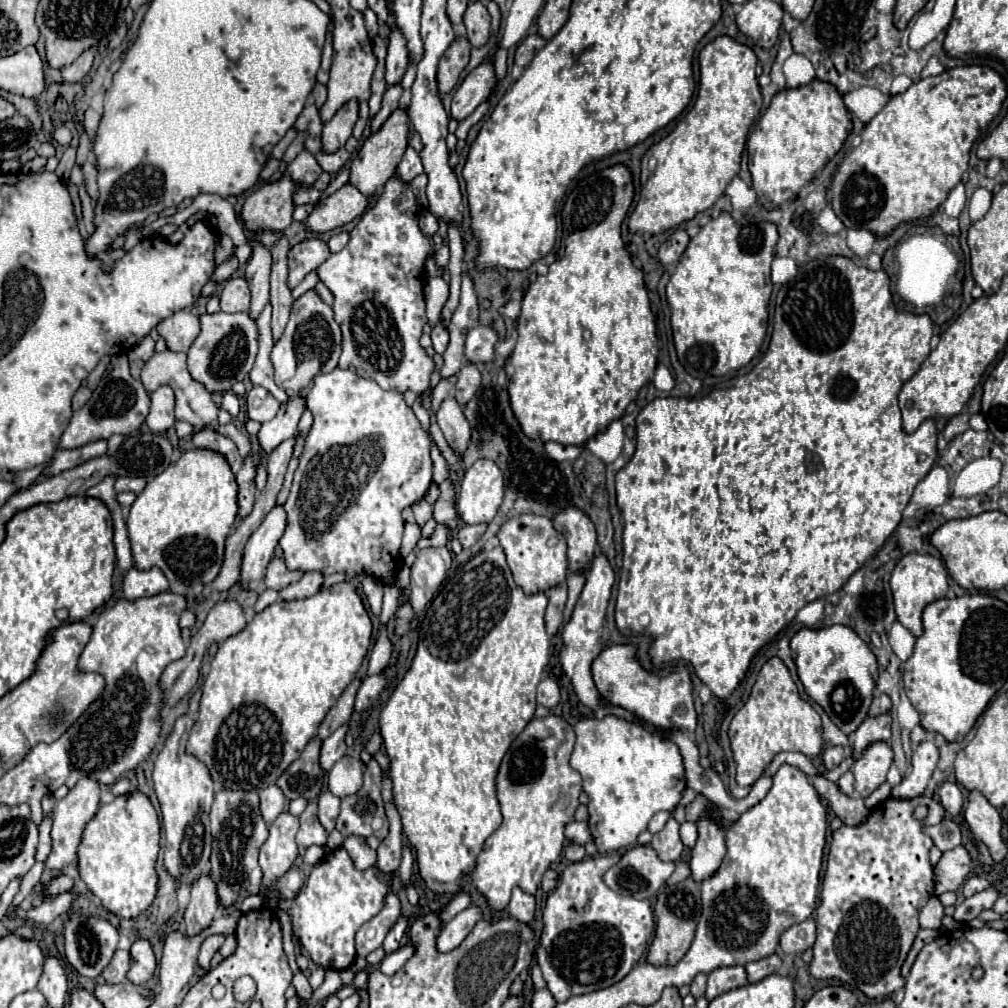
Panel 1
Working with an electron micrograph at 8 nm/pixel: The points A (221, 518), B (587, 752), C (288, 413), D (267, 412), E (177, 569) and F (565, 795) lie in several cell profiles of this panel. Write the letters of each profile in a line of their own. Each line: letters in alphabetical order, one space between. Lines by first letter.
A E
B
C
D
F

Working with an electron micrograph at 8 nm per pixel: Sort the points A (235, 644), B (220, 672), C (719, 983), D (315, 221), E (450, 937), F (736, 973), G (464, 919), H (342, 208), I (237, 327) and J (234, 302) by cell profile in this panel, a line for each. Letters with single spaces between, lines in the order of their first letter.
A B
C F
D H
E G
I
J

